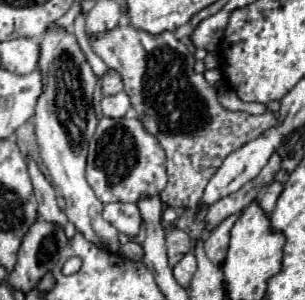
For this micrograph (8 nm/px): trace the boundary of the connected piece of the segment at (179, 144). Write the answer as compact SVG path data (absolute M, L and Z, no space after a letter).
M122 16L116 30L96 34L90 46L108 68L120 72L124 92L130 96L138 118L144 128L158 138L166 152L168 186L160 192L160 198L170 208L196 208L204 186L220 168L224 158L278 124L272 112L252 116L222 108L214 86L210 86L202 74L192 70L192 52L178 42L172 32L152 36L132 28L126 16Z

